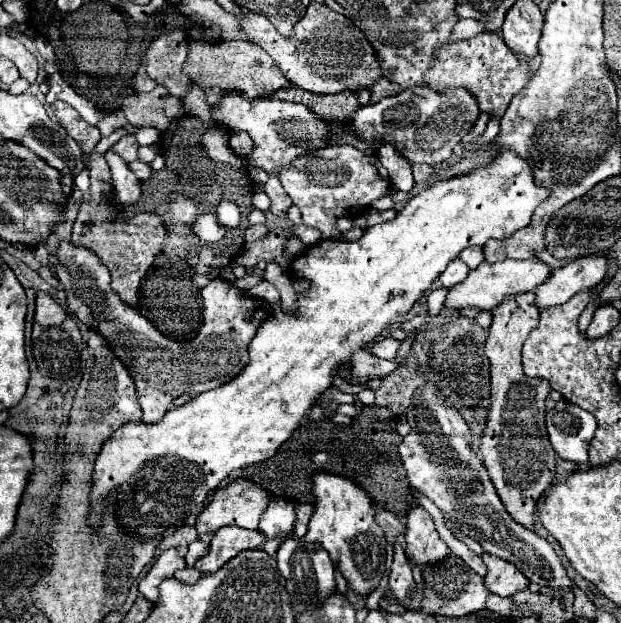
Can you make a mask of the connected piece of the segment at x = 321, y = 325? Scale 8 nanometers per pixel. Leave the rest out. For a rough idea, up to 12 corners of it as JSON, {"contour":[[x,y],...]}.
{"contour":[[528,159],[436,181],[288,273],[248,367],[124,423],[92,471],[88,525],[188,525],[270,459],[340,363],[472,245],[550,197]]}

